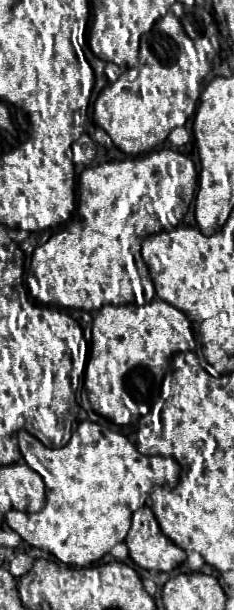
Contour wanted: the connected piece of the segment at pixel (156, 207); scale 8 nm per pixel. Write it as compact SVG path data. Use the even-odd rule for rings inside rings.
M169 148L85 168L78 179L77 214L71 226L51 236L32 254L25 278L29 295L44 305L87 312L99 310L105 304L142 306L150 302L155 297L155 288L141 256L141 244L149 234L173 230L181 222L195 197L197 176L193 162Z

